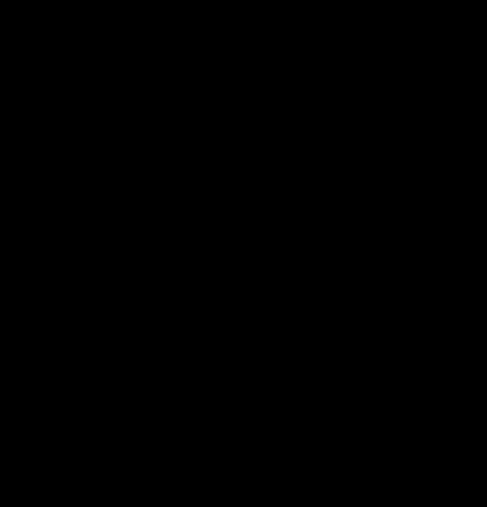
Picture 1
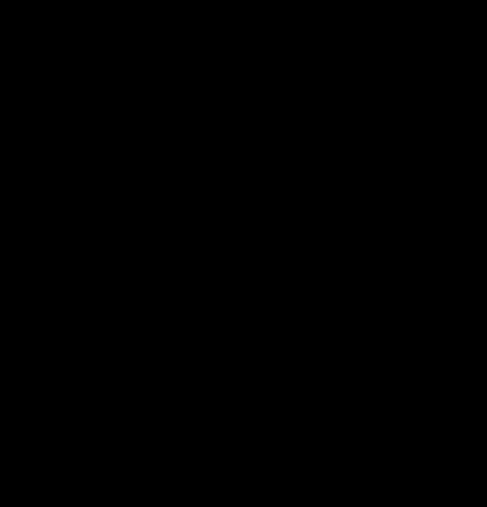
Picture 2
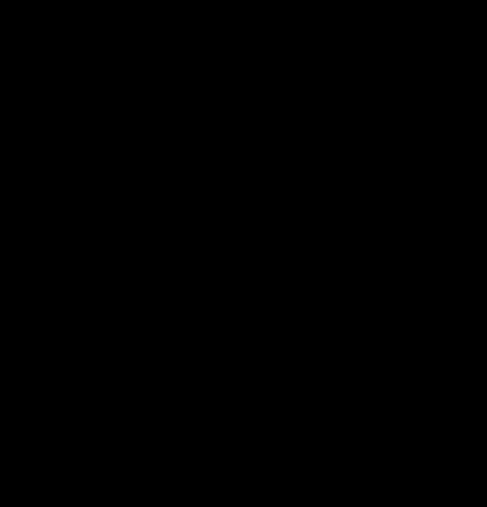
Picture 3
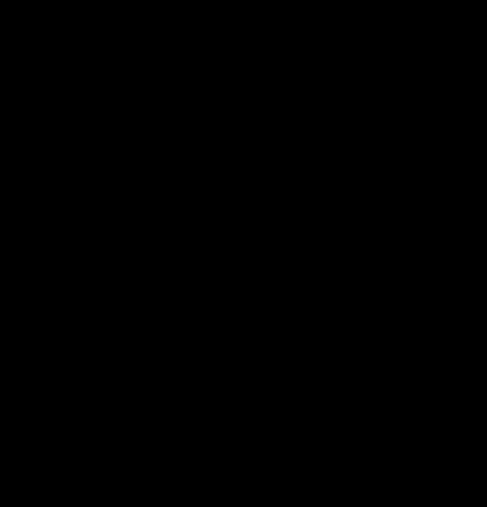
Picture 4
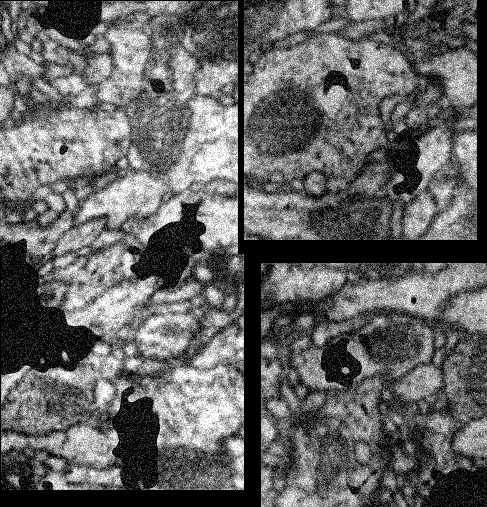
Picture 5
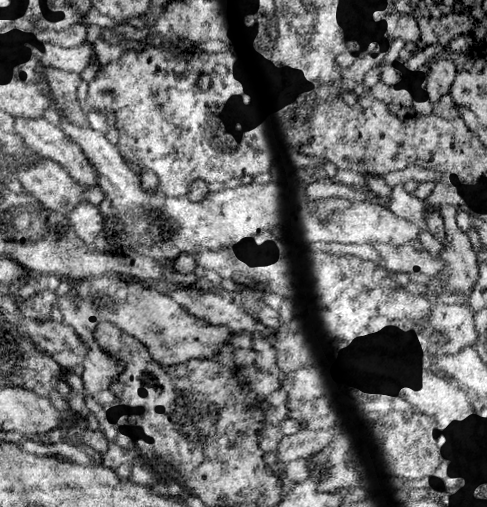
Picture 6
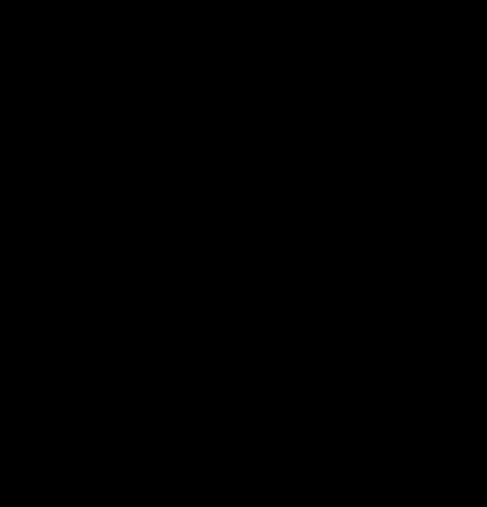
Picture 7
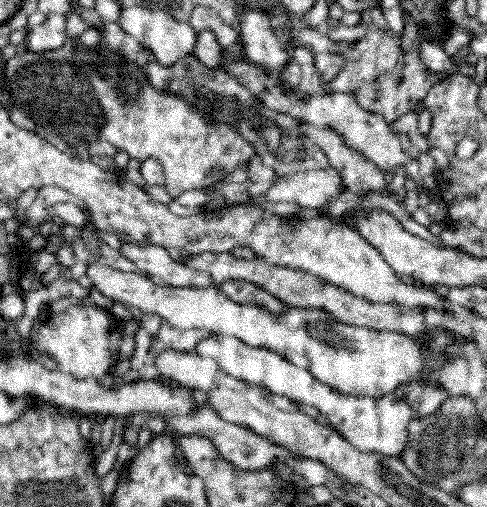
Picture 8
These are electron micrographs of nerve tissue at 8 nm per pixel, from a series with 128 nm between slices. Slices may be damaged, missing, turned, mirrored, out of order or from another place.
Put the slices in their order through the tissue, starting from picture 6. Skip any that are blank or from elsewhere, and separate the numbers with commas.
6, 5, 8

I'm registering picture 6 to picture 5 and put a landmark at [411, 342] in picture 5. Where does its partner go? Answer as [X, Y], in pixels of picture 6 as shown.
[93, 305]

